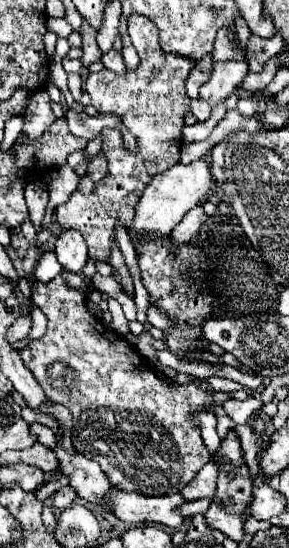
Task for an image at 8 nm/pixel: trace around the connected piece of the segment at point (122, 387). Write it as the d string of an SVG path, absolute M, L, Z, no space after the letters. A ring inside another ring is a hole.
M58 274L58 276L56 276L52 282L48 282L48 284L34 282L34 284L32 284L31 301L46 314L46 318L48 318L48 330L46 330L46 334L44 334L40 340L32 340L28 346L24 346L24 348L20 350L20 358L22 358L24 366L34 374L34 378L38 380L38 384L42 386L46 398L48 398L50 402L54 402L54 404L58 402L58 404L64 404L66 408L70 408L70 412L72 412L72 416L74 416L74 426L72 426L72 442L74 442L74 448L76 448L80 454L84 454L86 458L92 458L94 462L98 462L100 468L102 468L102 472L104 472L104 474L110 478L110 482L112 482L116 488L120 488L120 490L138 492L138 494L144 494L144 496L164 496L164 494L176 494L176 492L180 492L180 490L200 472L200 468L212 460L210 454L208 454L208 450L206 450L206 446L204 446L204 442L202 442L200 426L192 420L192 414L202 412L202 410L208 410L208 406L214 406L214 404L216 404L216 406L222 406L226 400L232 398L232 394L228 394L228 392L204 392L204 390L200 390L196 384L176 386L176 384L168 382L166 378L158 376L156 372L152 372L152 370L144 364L144 358L138 354L138 350L126 342L126 338L118 336L118 334L116 334L114 330L110 330L110 328L106 328L106 330L102 332L100 320L96 320L96 318L90 314L88 306L86 306L86 294L84 294L82 290L78 290L78 288L72 288L72 286L68 284L68 280L66 280L64 274Z

